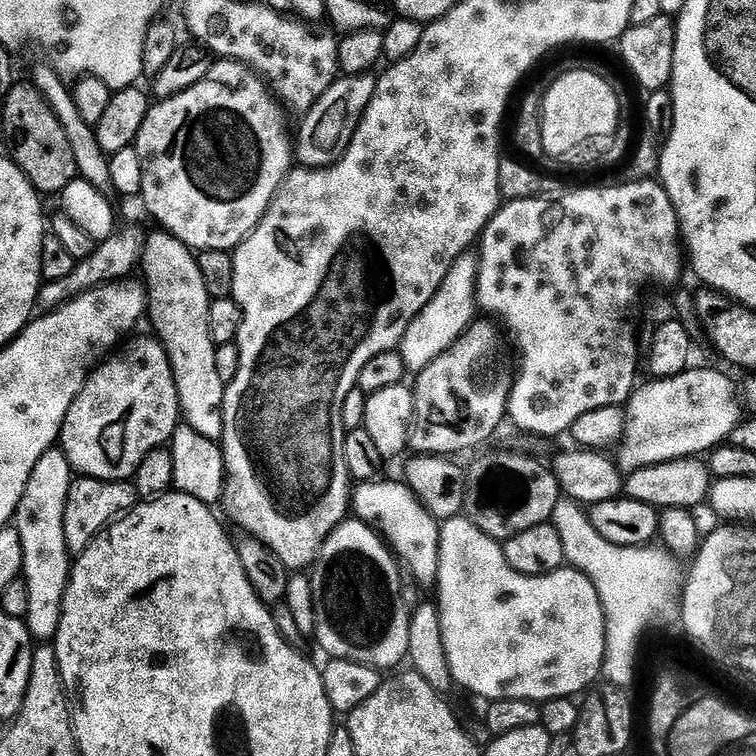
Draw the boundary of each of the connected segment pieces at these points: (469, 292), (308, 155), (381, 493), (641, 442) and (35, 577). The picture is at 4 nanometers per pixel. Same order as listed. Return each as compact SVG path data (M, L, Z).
M465 254L456 260L450 274L444 279L448 288L440 288L434 298L416 316L407 328L406 334L398 345L405 369L417 374L434 362L437 357L453 347L458 339L467 333L475 319L478 304L476 298L476 279L479 276L479 261L472 254Z
M372 74L362 76L341 75L336 85L318 101L303 119L300 138L294 142L294 156L303 167L328 168L336 164L346 154L366 110L376 93L377 77Z
M360 482L355 485L354 495L350 500L355 515L365 524L375 527L398 557L399 563L416 575L418 583L435 585L440 575L441 525L418 502L407 484L380 483Z
M689 367L677 376L653 379L653 384L641 383L633 391L626 405L626 450L618 458L621 473L636 472L651 464L665 464L667 460L696 458L701 455L699 452L711 453L740 427L741 401L737 385L735 388L730 377L712 368L696 367Z
M50 450L42 454L38 466L28 479L26 490L16 508L14 527L22 538L24 571L22 579L29 590L29 608L26 623L32 639L36 642L48 642L55 637L62 618L62 602L66 594L70 575L70 553L66 546L64 515L66 498L74 479L72 467L63 451Z

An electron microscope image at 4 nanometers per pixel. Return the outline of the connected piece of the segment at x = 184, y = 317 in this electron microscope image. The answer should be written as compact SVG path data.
M156 230L153 236L149 235L145 241L142 257L143 279L150 289L150 320L156 327L155 335L162 341L172 362L172 371L176 373L176 385L180 394L180 411L182 420L187 427L193 428L198 434L206 438L219 441L224 435L224 389L222 379L218 378L218 369L215 365L217 344L210 338L208 325L208 284L204 281L204 272L195 260L193 249L182 243L177 236L169 232Z

